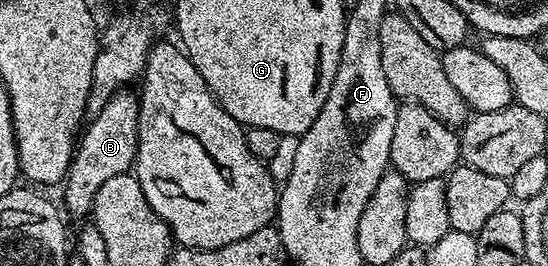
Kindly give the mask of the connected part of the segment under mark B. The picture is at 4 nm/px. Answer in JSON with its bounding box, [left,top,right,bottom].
[63,89,141,216]

